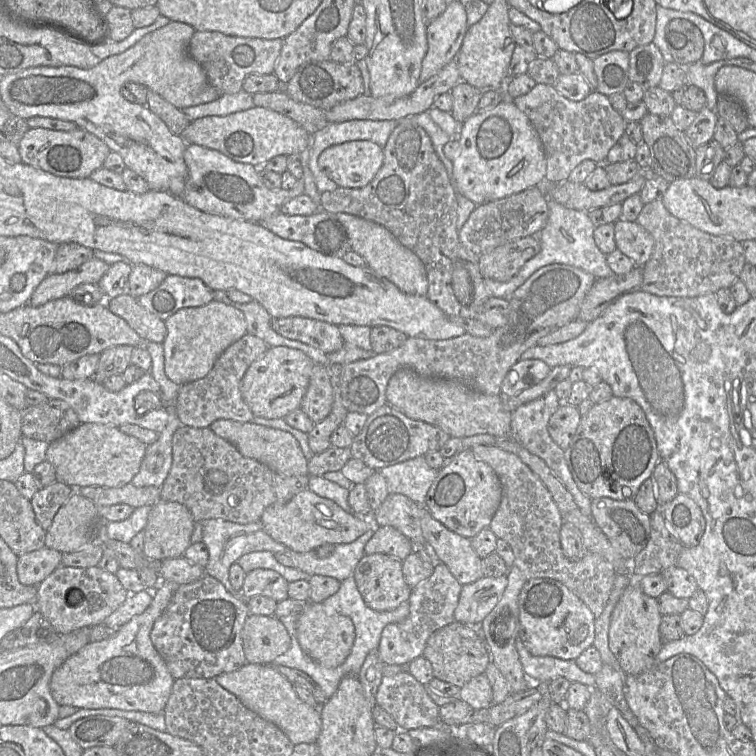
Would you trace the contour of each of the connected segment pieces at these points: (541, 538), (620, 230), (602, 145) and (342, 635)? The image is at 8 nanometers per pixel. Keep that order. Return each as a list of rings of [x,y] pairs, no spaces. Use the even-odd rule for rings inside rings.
[[[477,445],[471,450],[477,459],[485,462],[494,470],[500,480],[502,499],[489,528],[497,539],[503,539],[511,546],[515,556],[515,565],[527,580],[549,578],[561,582],[587,605],[597,619],[606,606],[614,585],[616,573],[612,565],[598,554],[587,551],[578,560],[571,560],[564,555],[560,542],[560,529],[563,524],[560,511],[539,477],[517,455],[496,446]]]
[[[618,219],[614,223],[616,249],[633,260],[635,266],[643,267],[654,249],[654,239],[637,221]]]
[[[537,83],[527,94],[513,100],[536,129],[546,156],[545,181],[563,182],[572,170],[584,160],[606,163],[609,150],[624,135],[626,121],[610,104],[608,96],[592,91],[580,101],[562,96],[552,85]]]
[[[305,602],[296,622],[296,635],[302,651],[320,665],[335,668],[348,657],[355,640],[352,620],[322,603]]]

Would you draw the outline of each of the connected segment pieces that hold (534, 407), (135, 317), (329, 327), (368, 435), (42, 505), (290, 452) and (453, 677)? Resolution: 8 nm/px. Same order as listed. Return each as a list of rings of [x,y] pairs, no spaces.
[[[554,390],[549,391],[540,398],[525,403],[514,411],[511,415],[511,439],[519,443],[522,447],[528,450],[531,454],[541,458],[555,476],[563,483],[565,488],[574,498],[577,506],[582,514],[591,518],[591,500],[585,496],[574,482],[571,472],[567,466],[564,450],[562,450],[550,437],[547,425],[550,417],[560,406],[558,397]]]
[[[124,292],[105,300],[115,315],[124,319],[141,337],[143,342],[162,343],[167,335],[165,321],[140,305],[137,298]]]
[[[305,317],[272,318],[271,326],[279,335],[298,340],[325,354],[340,350],[345,341],[337,325]]]
[[[385,404],[368,417],[361,432],[354,437],[350,450],[353,458],[379,471],[388,466],[425,456],[429,452],[439,451],[450,438],[450,435],[441,428],[411,419],[390,404]]]
[[[58,480],[39,489],[31,498],[35,517],[40,526],[46,531],[52,524],[59,508],[73,494],[74,489]]]
[[[219,419],[209,428],[219,437],[227,440],[247,458],[252,458],[269,467],[275,473],[286,477],[298,477],[308,474],[308,461],[296,438],[289,432],[266,427],[253,422],[239,422]]]
[[[453,622],[435,631],[428,638],[422,655],[430,662],[435,678],[459,688],[474,677],[483,674],[491,661],[489,649],[479,626],[469,626],[460,622]]]

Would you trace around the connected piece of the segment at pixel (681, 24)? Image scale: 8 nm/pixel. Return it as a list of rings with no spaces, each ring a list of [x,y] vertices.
[[[672,19],[666,26],[666,42],[673,62],[687,67],[699,62],[704,52],[704,38],[700,29],[686,19]]]

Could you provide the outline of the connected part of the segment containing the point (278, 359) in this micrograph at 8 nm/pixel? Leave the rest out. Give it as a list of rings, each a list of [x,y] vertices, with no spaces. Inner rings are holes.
[[[287,346],[269,347],[249,366],[241,380],[243,400],[255,417],[284,419],[289,413],[300,409],[314,364],[314,361],[299,349]]]

